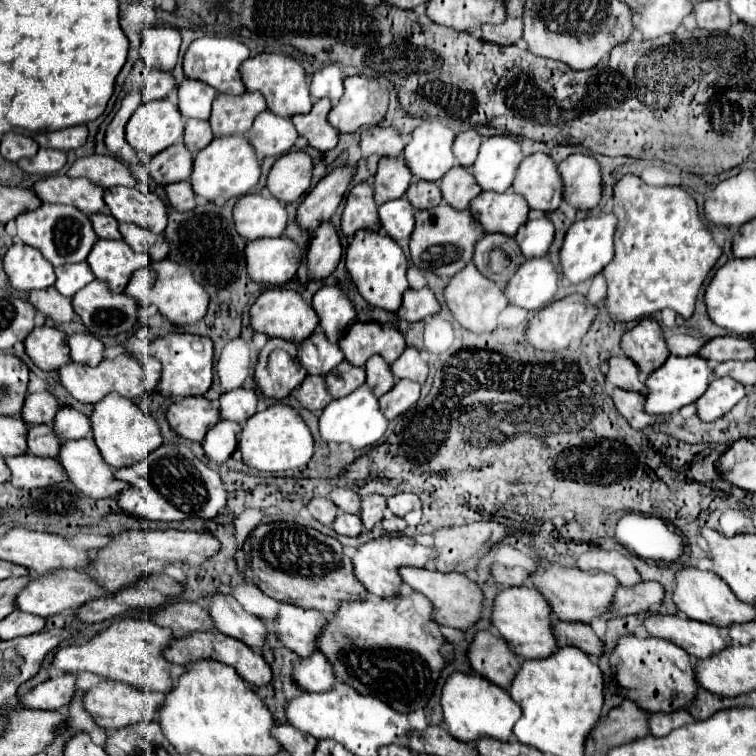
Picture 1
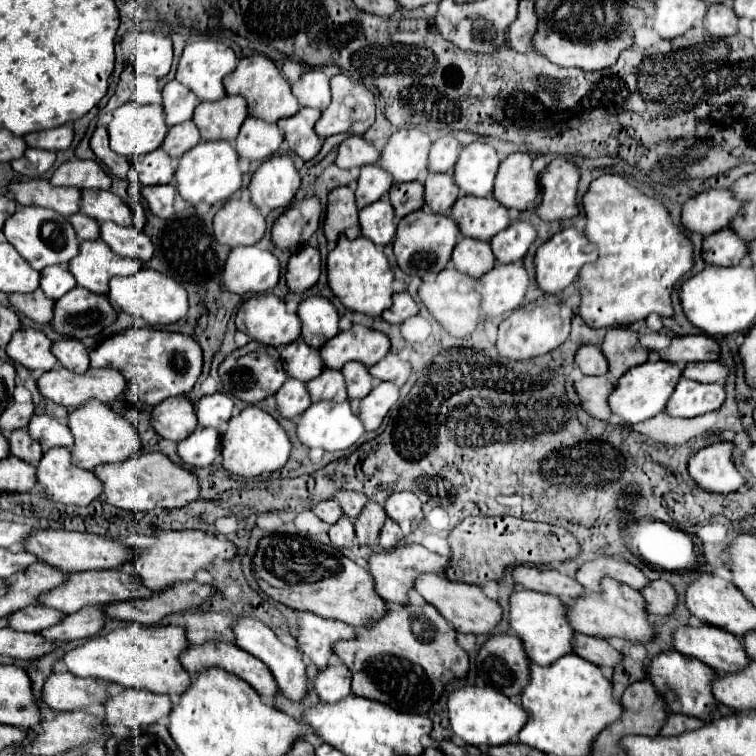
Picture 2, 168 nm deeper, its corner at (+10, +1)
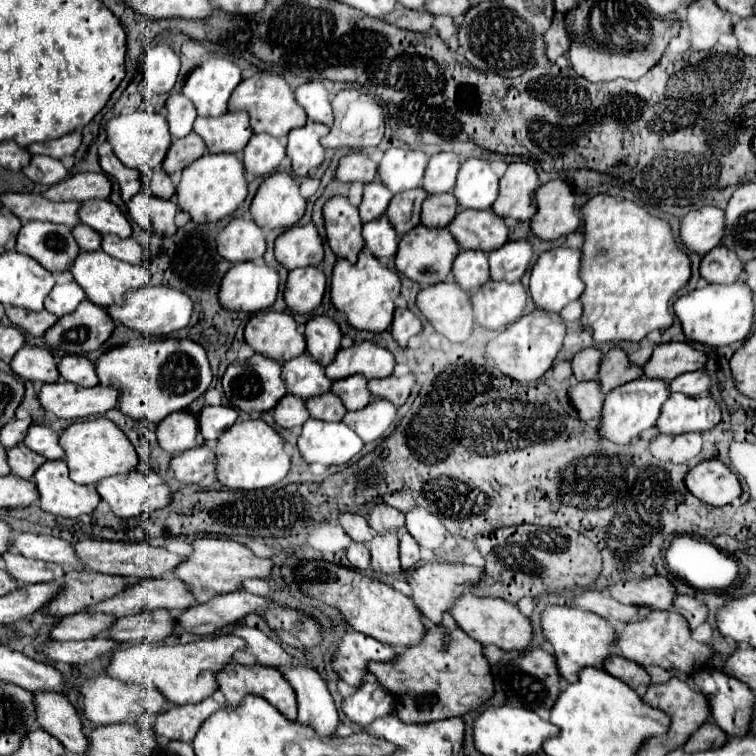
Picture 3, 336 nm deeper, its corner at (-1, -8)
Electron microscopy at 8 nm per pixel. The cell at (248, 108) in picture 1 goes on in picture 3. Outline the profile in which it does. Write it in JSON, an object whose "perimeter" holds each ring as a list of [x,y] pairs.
{"perimeter":[[[227,112],[219,118],[197,118],[193,124],[193,132],[203,138],[207,150],[217,152],[231,152],[241,154],[247,146],[249,138],[253,136],[249,126],[247,112]]]}

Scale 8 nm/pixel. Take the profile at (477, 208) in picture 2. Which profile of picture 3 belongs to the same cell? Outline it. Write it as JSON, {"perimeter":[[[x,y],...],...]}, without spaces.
{"perimeter":[[[461,210],[449,224],[461,250],[491,252],[507,242],[507,226],[493,210]]]}

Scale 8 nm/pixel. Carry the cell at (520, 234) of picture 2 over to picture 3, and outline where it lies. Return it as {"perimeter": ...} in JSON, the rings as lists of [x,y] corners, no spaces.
{"perimeter":[[[525,240],[507,242],[501,248],[489,252],[491,280],[507,280],[507,282],[521,280],[531,262],[531,256],[533,256],[531,244],[527,244]]]}

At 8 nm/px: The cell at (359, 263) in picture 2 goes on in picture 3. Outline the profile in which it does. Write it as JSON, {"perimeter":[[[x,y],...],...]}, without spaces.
{"perimeter":[[[361,250],[357,264],[349,264],[347,260],[337,260],[331,278],[331,302],[333,306],[347,316],[347,322],[355,330],[369,330],[369,332],[385,332],[393,320],[395,298],[399,296],[401,280],[399,276],[383,268],[371,252]]]}

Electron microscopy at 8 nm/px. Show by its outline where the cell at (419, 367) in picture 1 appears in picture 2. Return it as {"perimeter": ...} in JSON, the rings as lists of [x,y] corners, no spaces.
{"perimeter":[[[388,353],[380,363],[370,367],[370,373],[378,379],[378,381],[392,381],[398,387],[402,387],[408,377],[410,377],[410,363],[402,361],[396,353]]]}

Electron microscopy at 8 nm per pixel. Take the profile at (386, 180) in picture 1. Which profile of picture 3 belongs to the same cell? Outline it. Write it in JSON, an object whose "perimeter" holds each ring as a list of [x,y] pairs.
{"perimeter":[[[373,180],[373,182],[365,184],[363,202],[359,206],[361,222],[371,222],[371,220],[379,218],[387,210],[391,198],[393,198],[393,194],[379,180]]]}

